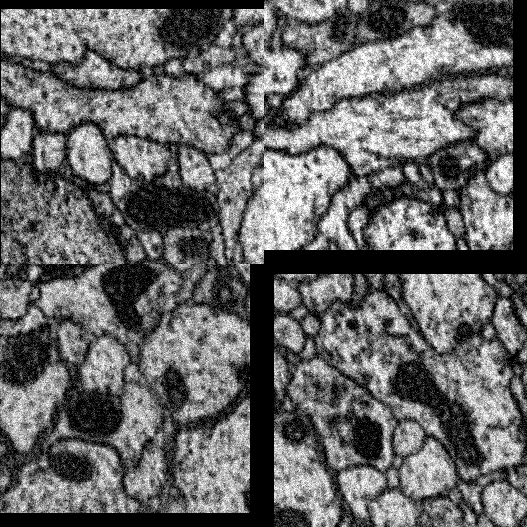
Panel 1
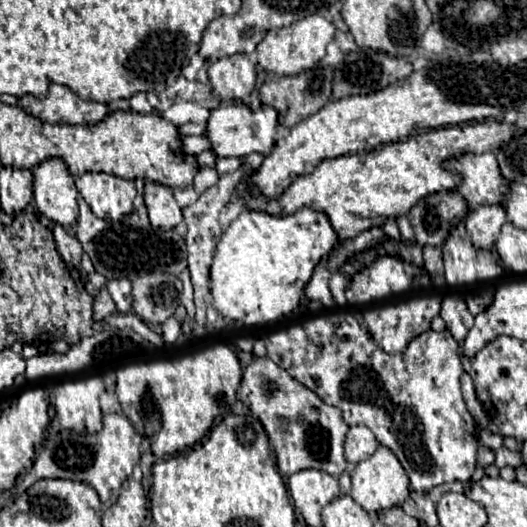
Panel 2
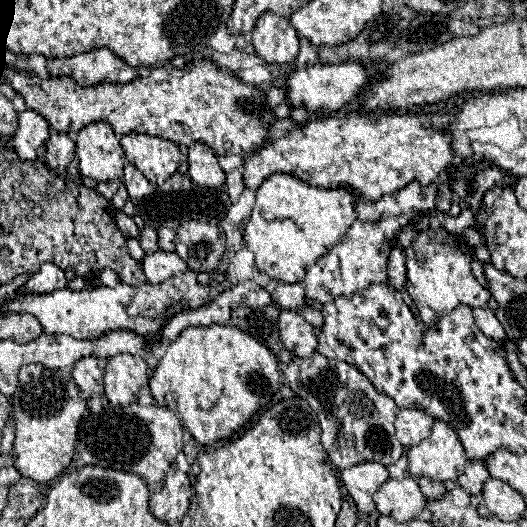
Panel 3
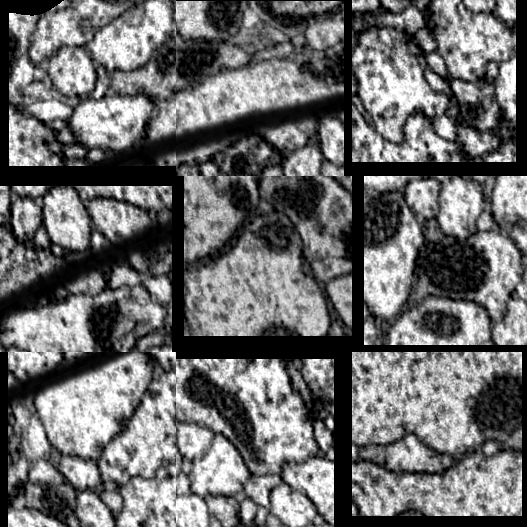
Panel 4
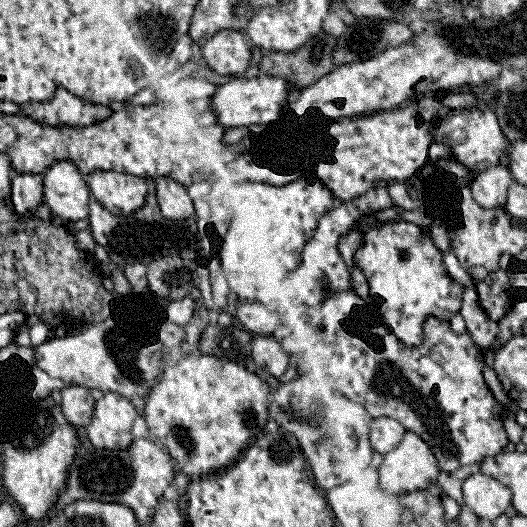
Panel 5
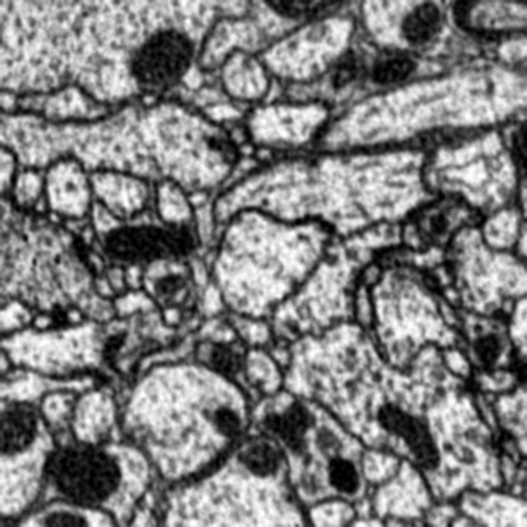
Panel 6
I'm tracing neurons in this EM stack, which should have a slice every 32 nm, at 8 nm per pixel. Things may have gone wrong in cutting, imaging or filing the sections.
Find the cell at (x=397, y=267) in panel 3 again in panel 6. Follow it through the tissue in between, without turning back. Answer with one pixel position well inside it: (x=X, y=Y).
(x=364, y=313)

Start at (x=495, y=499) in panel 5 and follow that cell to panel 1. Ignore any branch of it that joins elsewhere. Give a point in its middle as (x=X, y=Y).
(x=507, y=507)

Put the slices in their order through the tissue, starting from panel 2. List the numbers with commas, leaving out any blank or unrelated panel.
2, 1, 5, 4, 6, 3

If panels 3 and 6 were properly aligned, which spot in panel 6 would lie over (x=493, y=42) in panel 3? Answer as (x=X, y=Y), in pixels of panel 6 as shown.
(x=462, y=80)

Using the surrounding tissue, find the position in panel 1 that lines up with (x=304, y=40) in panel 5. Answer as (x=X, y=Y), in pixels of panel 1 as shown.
(x=330, y=14)

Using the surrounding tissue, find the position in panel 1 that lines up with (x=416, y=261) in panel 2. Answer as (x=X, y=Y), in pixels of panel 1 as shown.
(x=433, y=199)

